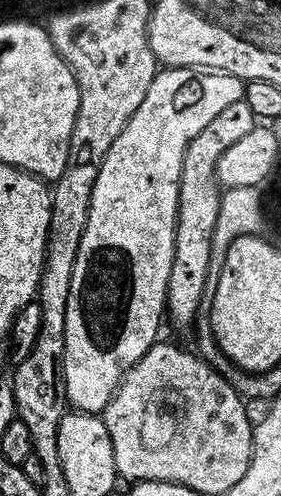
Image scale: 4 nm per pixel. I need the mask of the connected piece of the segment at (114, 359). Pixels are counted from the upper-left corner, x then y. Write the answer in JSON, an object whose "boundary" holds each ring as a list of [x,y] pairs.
{"boundary":[[[188,68],[173,69],[172,78],[176,82],[184,82],[181,86],[160,86],[157,85],[144,97],[144,103],[133,114],[132,119],[128,121],[128,126],[118,136],[118,140],[112,145],[106,157],[103,159],[100,167],[100,174],[96,177],[96,184],[92,188],[92,209],[88,212],[88,231],[84,234],[83,249],[93,250],[96,258],[100,261],[100,267],[97,268],[97,278],[93,280],[92,287],[85,292],[84,295],[77,297],[68,303],[68,311],[66,312],[66,348],[64,349],[64,357],[62,359],[62,374],[68,377],[68,394],[66,390],[66,398],[73,402],[77,411],[86,414],[103,415],[108,409],[108,404],[112,400],[113,394],[116,393],[117,386],[120,385],[125,374],[132,367],[138,364],[138,360],[142,360],[142,356],[146,356],[146,352],[150,352],[150,348],[157,345],[160,334],[160,325],[166,322],[166,307],[168,305],[168,285],[170,284],[170,272],[174,268],[174,256],[176,255],[176,220],[177,211],[173,209],[174,202],[168,199],[168,182],[164,178],[179,179],[184,173],[184,156],[188,153],[190,143],[203,133],[204,130],[210,128],[214,120],[218,120],[222,112],[226,111],[230,106],[245,101],[246,82],[236,78],[232,72],[196,72],[193,73]]]}

